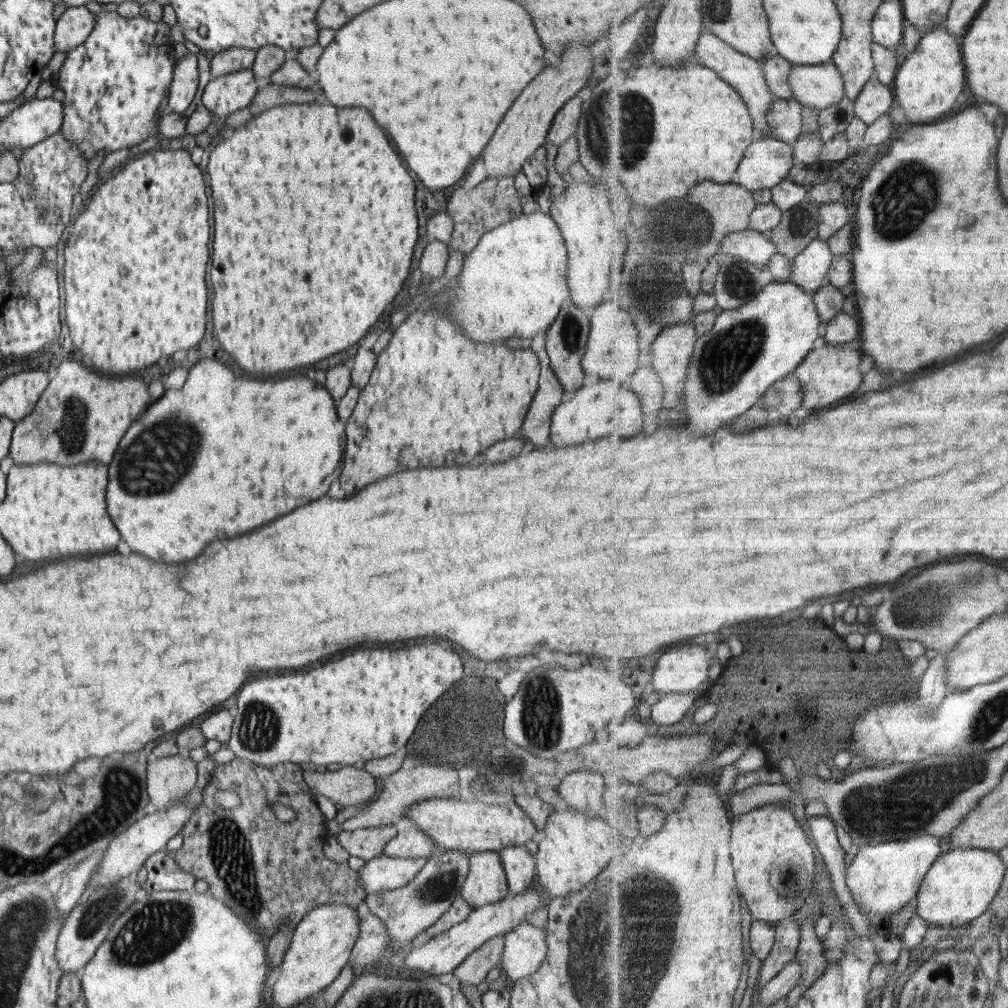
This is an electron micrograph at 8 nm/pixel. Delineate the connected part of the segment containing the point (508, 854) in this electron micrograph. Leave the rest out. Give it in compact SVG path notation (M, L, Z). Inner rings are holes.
M525 845L507 846L498 851L510 894L517 895L530 887L536 874L535 855Z

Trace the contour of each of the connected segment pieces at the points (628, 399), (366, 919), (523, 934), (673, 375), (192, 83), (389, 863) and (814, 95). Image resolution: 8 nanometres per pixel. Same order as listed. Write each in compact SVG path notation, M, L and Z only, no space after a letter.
M592 380L582 385L574 392L570 400L562 401L552 413L549 440L556 447L568 444L580 444L588 440L598 440L605 436L624 436L632 438L642 434L646 426L646 414L642 406L641 394L630 387L628 383L619 381Z
M366 905L360 907L359 915L360 934L353 944L348 965L363 967L365 964L374 964L385 953L389 932L381 918L373 915Z
M524 922L504 936L503 955L499 966L504 968L510 980L516 982L527 978L543 965L543 960L546 958L549 949L546 944L546 935L543 927Z
M690 322L666 329L664 334L653 342L653 349L647 361L658 370L663 378L668 408L676 408L678 404L683 404L683 398L686 397L687 392L688 377L690 377L692 357L695 356L700 337L697 326L694 322Z
M188 53L177 62L168 90L167 110L172 113L183 113L190 107L198 90L198 57Z
M380 854L370 860L358 873L362 888L368 893L381 893L402 888L422 870L429 858L396 858Z
M833 60L822 65L796 64L791 83L795 97L804 106L828 109L847 97L847 80Z

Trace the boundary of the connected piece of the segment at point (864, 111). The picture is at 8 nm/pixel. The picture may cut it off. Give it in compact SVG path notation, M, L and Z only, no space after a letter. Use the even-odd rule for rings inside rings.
M878 76L870 81L856 104L858 117L868 124L878 122L884 115L890 113L898 104L895 86L880 81Z

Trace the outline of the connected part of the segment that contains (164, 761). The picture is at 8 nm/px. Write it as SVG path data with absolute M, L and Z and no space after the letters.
M188 752L151 759L147 765L147 794L157 811L167 809L172 803L184 802L186 794L195 787L197 762Z

